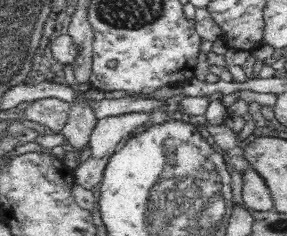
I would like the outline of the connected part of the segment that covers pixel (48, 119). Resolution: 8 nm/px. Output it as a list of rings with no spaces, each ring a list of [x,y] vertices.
[[[58,97],[35,100],[25,110],[26,119],[48,126],[54,132],[60,132],[67,124],[71,103]]]

